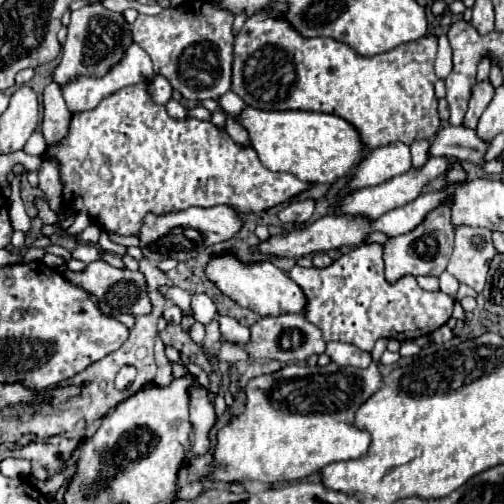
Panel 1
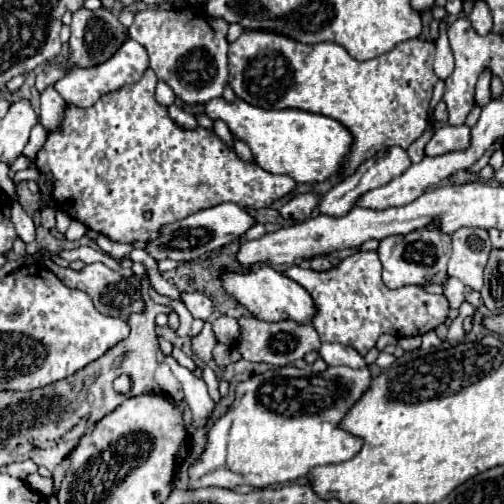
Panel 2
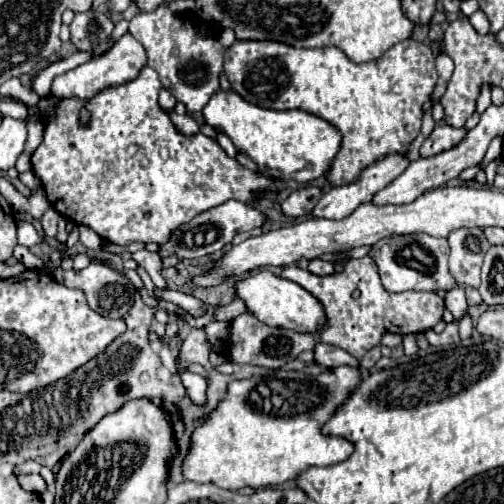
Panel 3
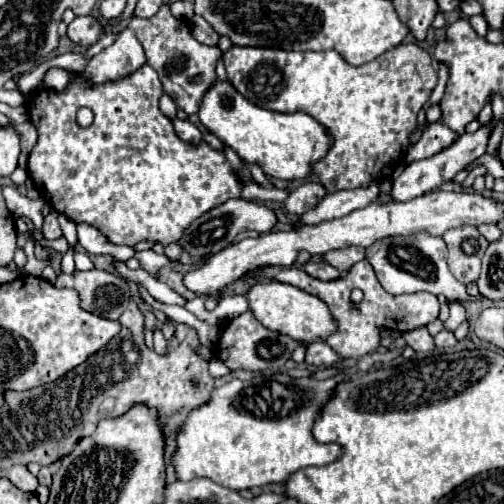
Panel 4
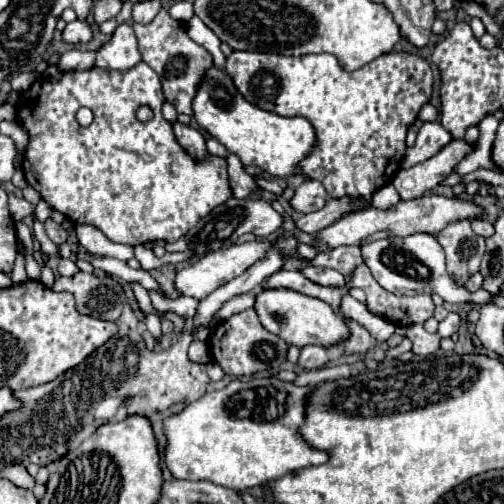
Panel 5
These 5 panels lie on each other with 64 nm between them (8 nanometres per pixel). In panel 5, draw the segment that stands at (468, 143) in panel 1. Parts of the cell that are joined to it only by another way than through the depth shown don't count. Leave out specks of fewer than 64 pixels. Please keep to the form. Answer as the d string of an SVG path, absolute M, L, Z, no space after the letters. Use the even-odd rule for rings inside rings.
M426 122L418 132L416 144L406 150L402 168L410 168L410 166L414 166L418 162L424 162L424 160L432 158L450 140L452 140L452 134L440 122Z

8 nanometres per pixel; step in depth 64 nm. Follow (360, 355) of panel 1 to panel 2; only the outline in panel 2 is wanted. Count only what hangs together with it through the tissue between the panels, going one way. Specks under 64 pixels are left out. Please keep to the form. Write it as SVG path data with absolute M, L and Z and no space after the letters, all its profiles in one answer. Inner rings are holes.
M322 344L318 352L328 366L350 366L350 368L366 368L364 356L360 356L354 348L344 344Z

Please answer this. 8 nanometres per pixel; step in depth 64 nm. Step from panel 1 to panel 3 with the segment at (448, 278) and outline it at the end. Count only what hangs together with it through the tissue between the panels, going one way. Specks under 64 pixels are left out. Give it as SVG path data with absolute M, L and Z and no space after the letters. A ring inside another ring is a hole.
M456 284L456 288L452 288L452 290L446 292L446 306L454 314L456 320L460 320L464 316L466 308L468 308L466 298L464 298L464 286Z

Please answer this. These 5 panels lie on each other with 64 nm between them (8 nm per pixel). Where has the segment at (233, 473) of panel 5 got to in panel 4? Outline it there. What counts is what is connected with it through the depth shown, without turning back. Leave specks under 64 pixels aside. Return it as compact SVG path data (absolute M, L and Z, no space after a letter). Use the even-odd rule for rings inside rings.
M284 372L278 374L256 374L252 380L230 380L212 392L212 398L202 408L188 414L182 434L178 436L178 452L174 454L174 466L178 480L208 478L230 490L244 490L254 486L266 486L274 482L286 482L300 468L326 466L340 458L340 444L320 444L312 436L312 424L320 416L320 408L328 404L336 384L344 382L344 372L334 374L326 380L316 378L292 378Z

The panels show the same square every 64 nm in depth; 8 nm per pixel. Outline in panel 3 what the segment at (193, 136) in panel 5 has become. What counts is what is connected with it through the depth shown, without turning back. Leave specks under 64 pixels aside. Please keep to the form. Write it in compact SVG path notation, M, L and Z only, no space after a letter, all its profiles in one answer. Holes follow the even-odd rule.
M174 110L170 112L170 118L172 118L172 122L174 122L174 126L182 132L182 134L196 134L198 132L198 124L196 124L196 120L190 116L190 114L176 114Z

